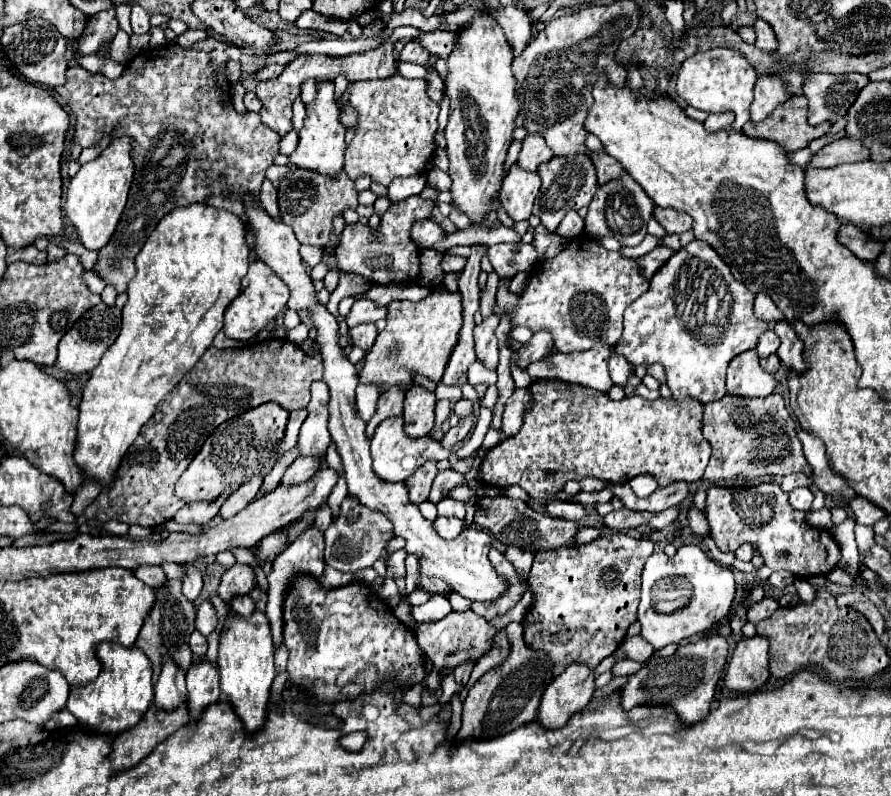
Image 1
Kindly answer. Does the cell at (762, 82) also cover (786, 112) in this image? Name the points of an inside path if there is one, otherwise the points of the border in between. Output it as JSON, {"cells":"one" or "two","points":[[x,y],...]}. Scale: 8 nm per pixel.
{"cells":"two","points":[[750,120],[753,120],[754,122],[764,121],[777,108],[777,105],[781,105],[782,102],[788,101],[790,99],[790,96]]}

